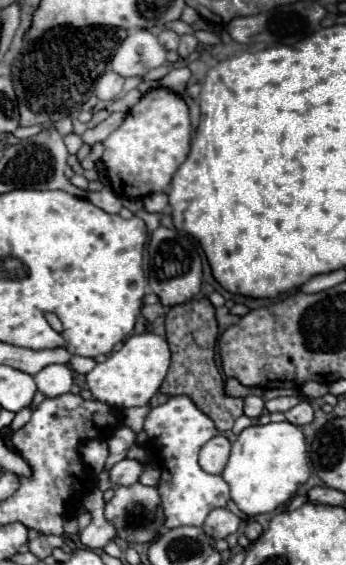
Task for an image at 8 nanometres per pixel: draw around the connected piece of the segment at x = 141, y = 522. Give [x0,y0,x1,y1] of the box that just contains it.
[104,483,164,543]

